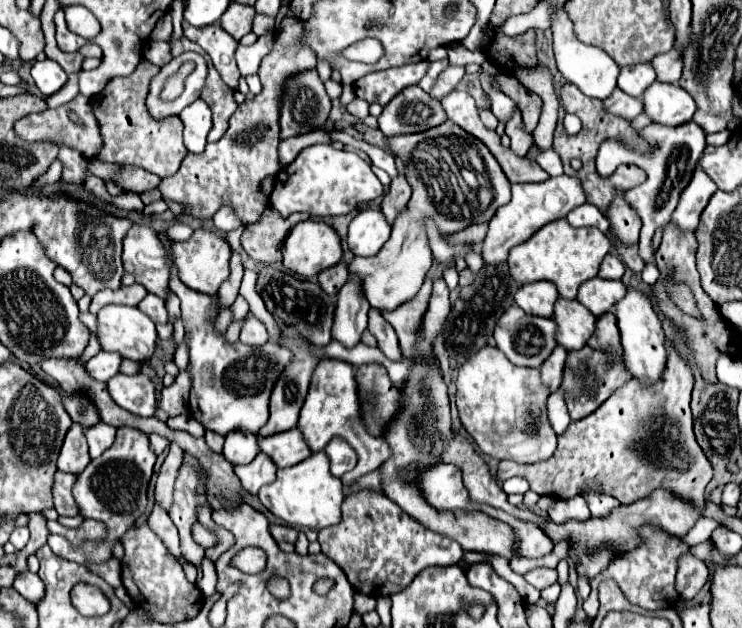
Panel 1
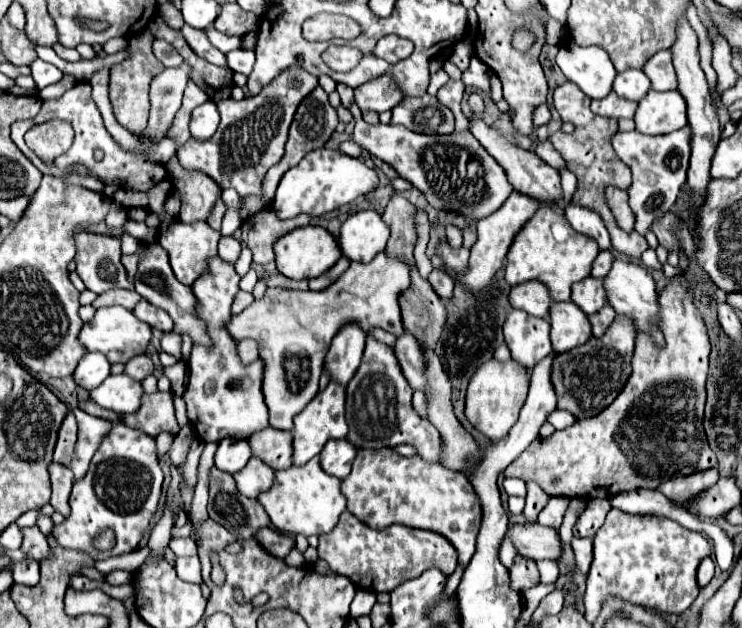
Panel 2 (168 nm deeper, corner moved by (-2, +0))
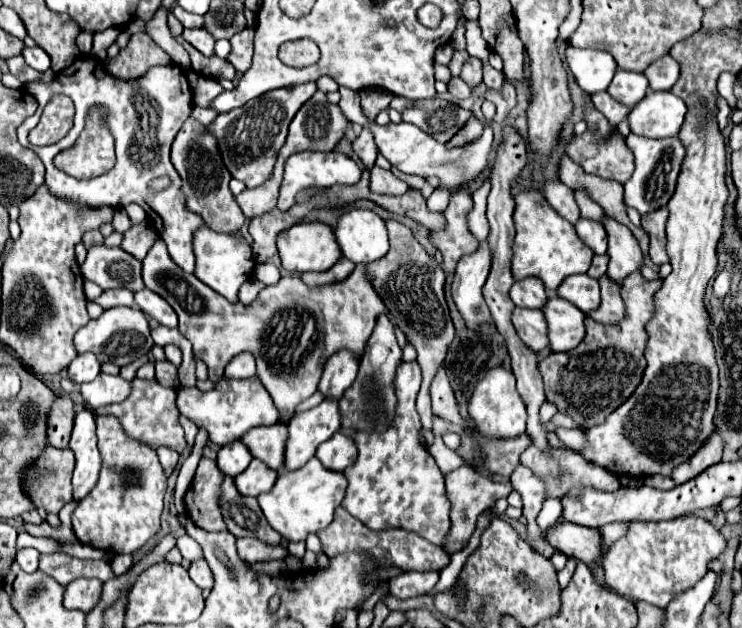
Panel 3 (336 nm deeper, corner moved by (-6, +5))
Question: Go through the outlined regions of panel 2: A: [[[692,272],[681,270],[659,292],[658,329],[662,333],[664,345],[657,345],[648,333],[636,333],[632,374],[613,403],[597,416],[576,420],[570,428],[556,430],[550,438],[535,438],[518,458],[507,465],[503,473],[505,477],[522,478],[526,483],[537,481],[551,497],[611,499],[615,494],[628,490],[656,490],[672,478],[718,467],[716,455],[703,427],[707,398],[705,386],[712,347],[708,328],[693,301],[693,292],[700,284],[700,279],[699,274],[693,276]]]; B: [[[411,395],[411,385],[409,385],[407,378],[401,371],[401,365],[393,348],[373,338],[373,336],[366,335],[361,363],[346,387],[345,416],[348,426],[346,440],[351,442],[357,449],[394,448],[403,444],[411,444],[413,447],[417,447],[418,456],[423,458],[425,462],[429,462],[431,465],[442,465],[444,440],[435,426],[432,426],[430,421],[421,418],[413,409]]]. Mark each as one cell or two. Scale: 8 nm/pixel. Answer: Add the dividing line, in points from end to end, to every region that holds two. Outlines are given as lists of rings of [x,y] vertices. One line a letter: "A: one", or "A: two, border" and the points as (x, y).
A: one
B: one

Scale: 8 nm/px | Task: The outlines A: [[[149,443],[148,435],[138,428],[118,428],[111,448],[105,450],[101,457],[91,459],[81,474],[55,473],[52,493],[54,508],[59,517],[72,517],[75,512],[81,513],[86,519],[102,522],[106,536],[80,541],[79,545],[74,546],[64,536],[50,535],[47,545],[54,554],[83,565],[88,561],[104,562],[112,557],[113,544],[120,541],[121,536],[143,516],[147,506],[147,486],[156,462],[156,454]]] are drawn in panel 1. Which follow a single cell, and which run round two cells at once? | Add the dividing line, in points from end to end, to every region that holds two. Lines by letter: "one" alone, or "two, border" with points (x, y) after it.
A: two, border (77, 475), (71, 491), (76, 511)

